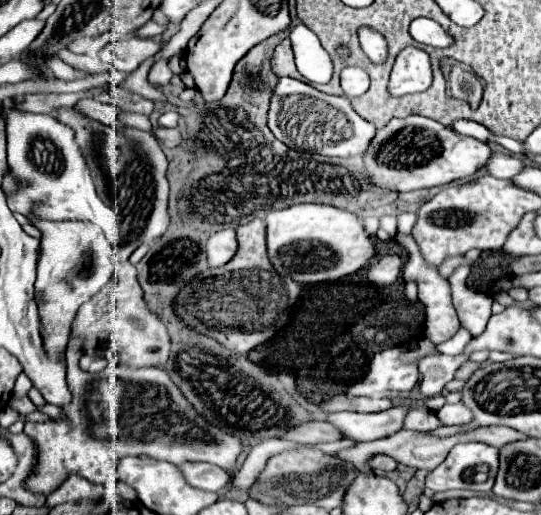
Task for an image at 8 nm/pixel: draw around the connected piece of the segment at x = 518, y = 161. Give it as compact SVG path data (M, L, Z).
M495 153L491 157L491 163L487 163L487 171L499 179L513 179L523 169L525 169L523 159L509 153Z

